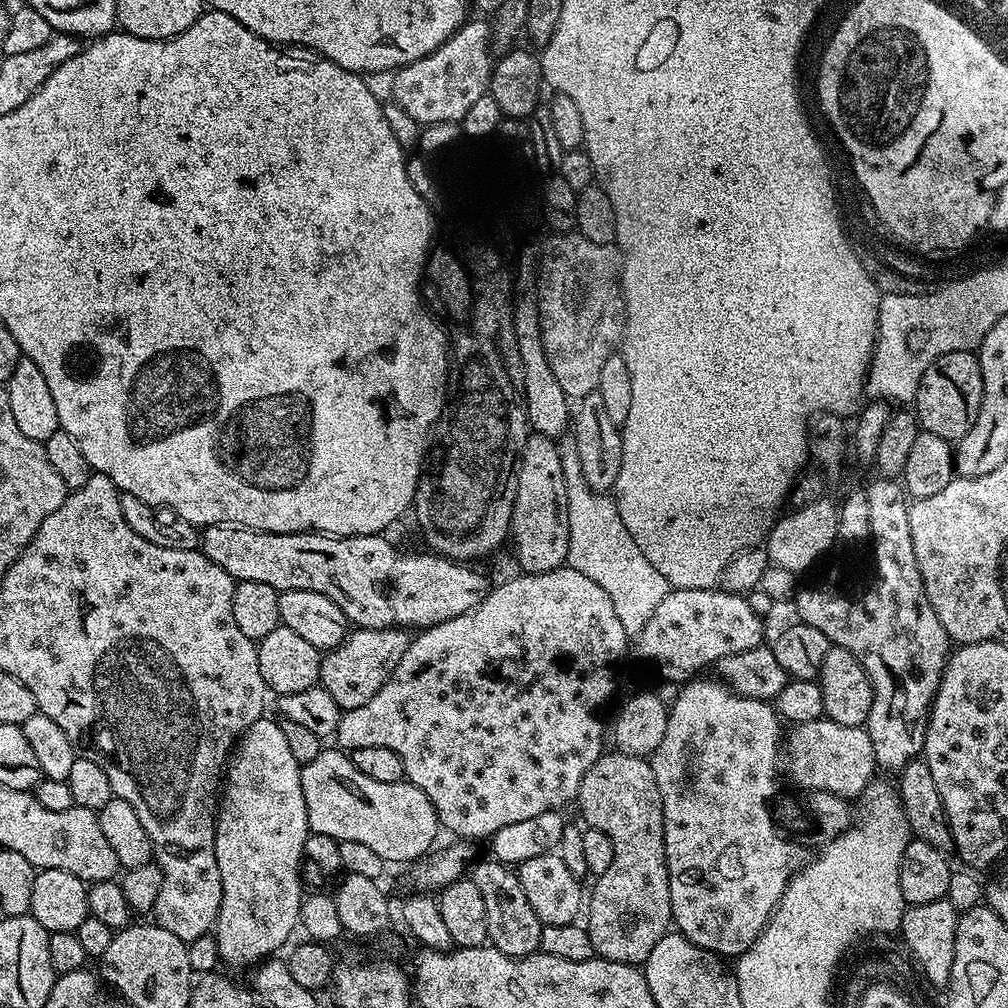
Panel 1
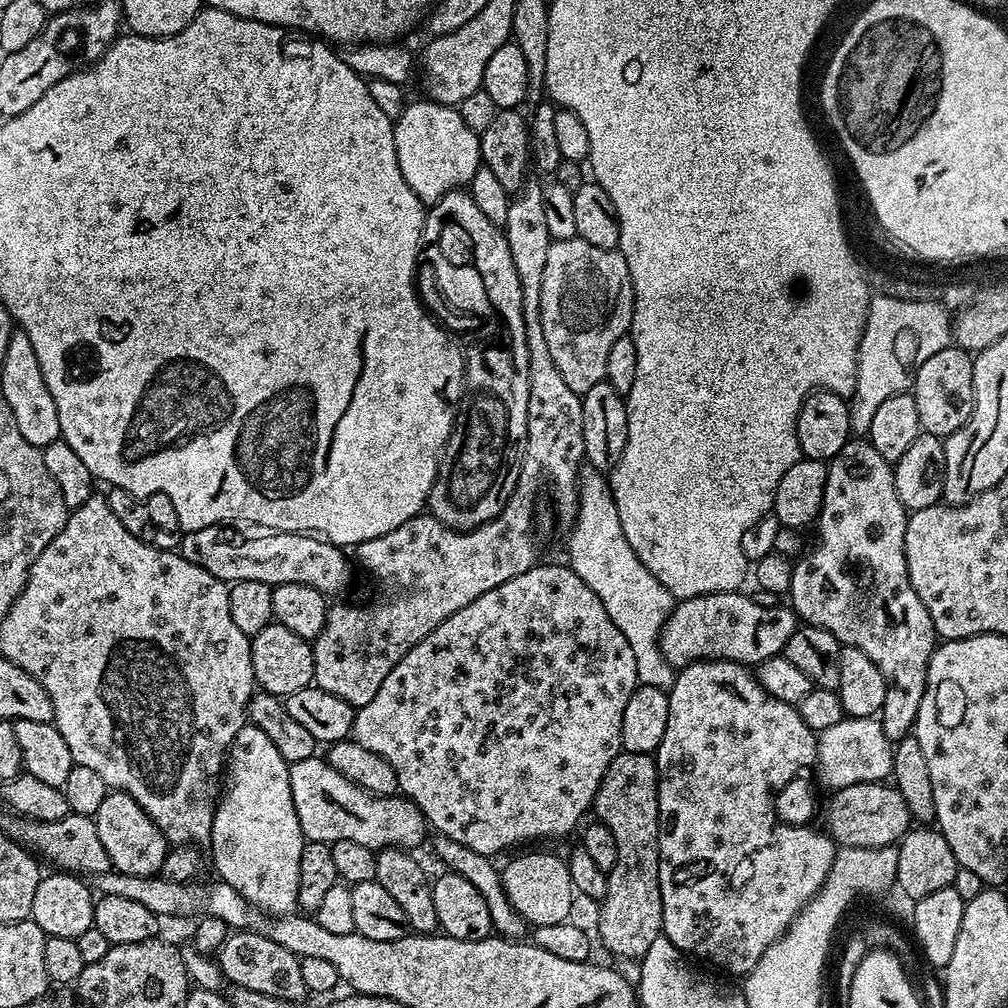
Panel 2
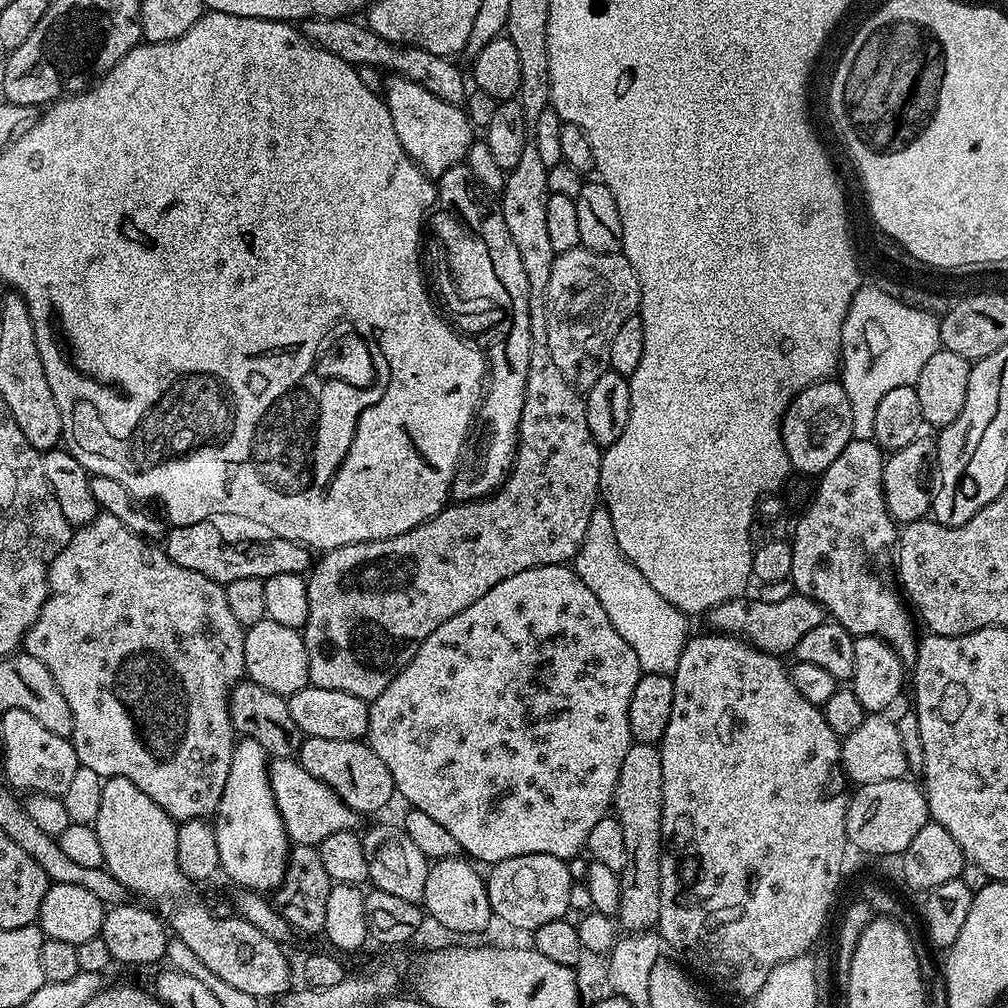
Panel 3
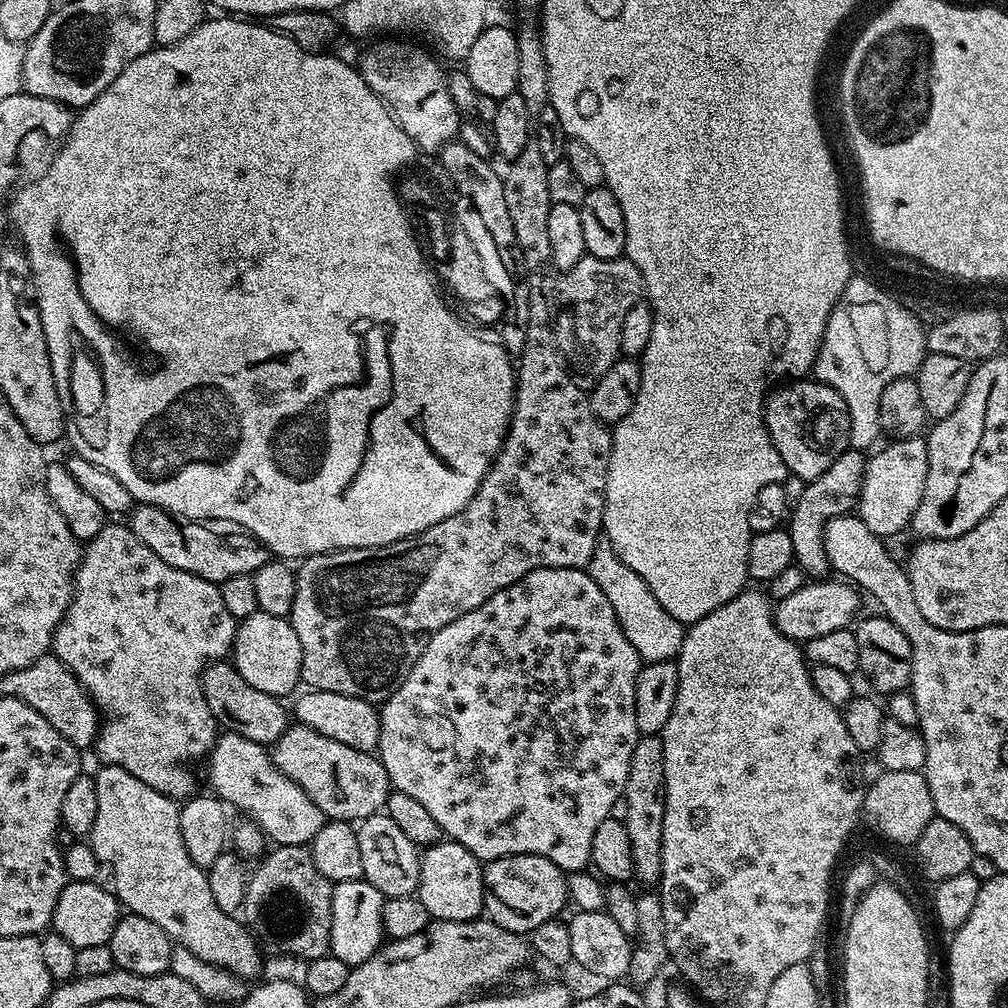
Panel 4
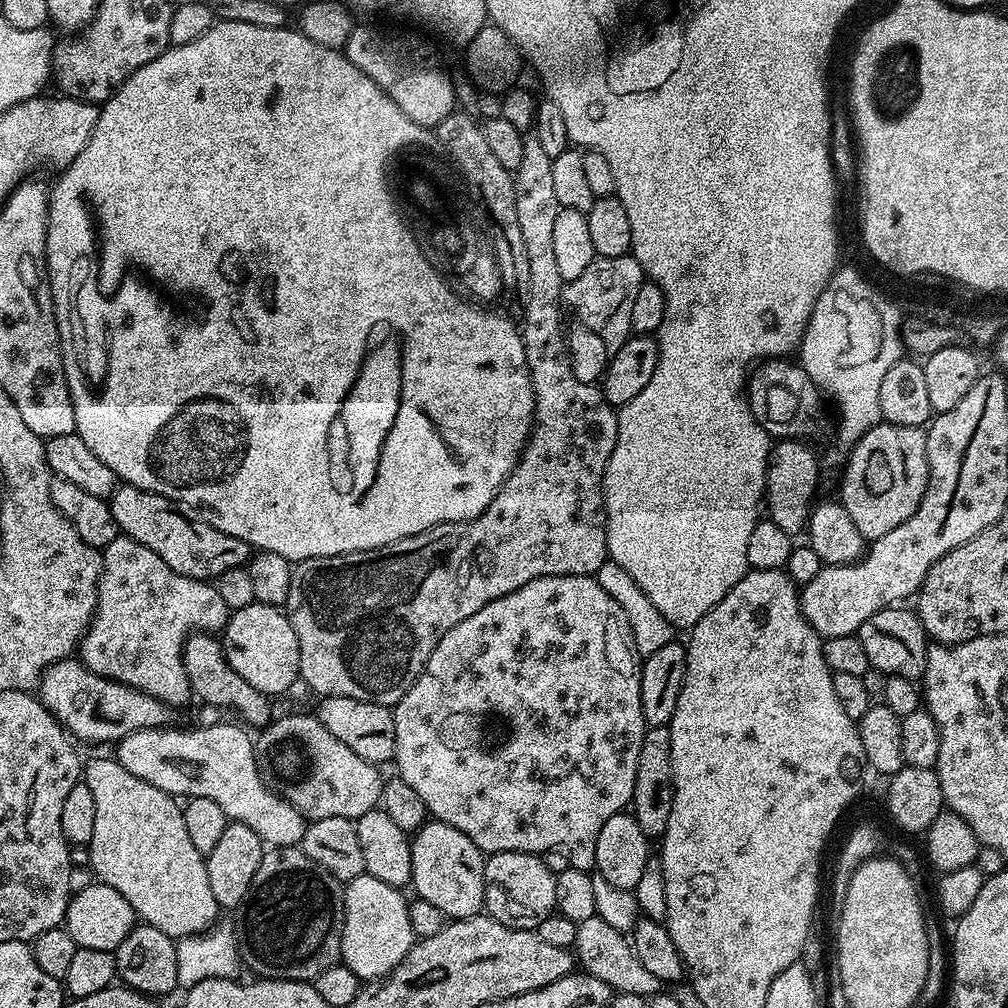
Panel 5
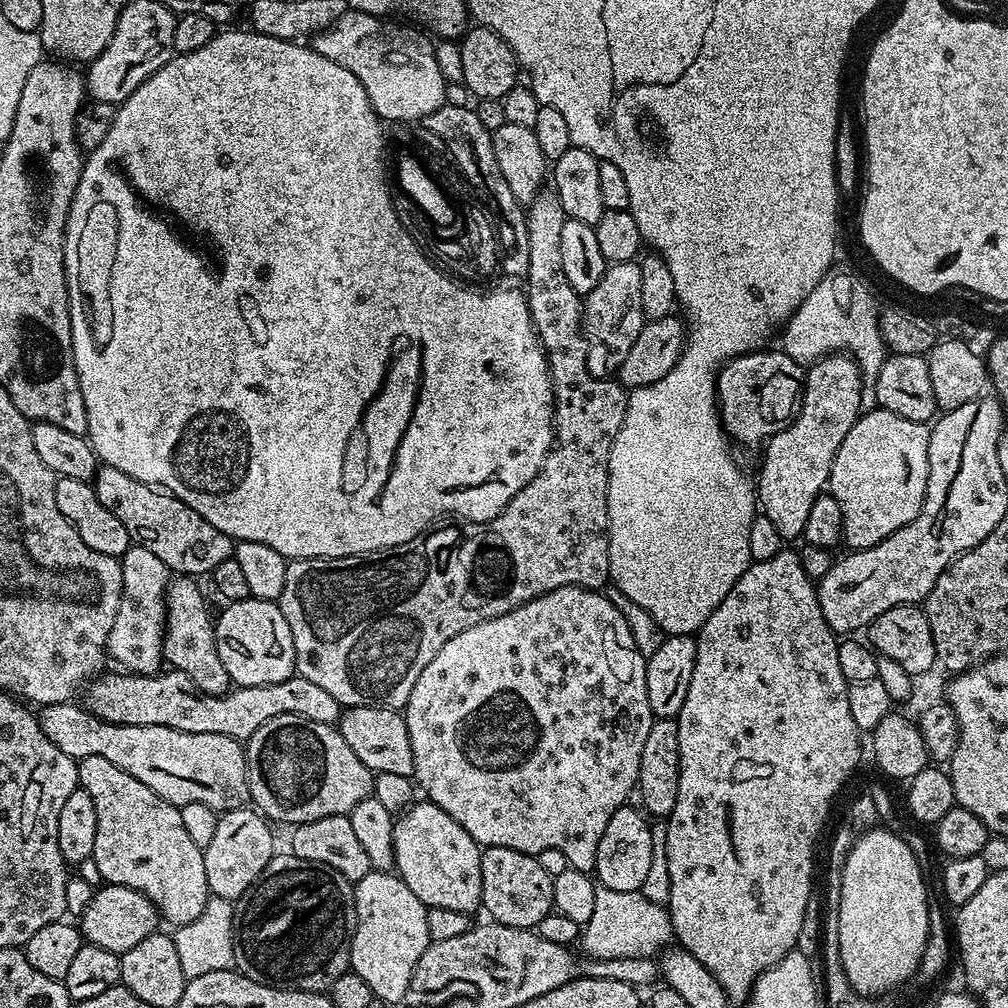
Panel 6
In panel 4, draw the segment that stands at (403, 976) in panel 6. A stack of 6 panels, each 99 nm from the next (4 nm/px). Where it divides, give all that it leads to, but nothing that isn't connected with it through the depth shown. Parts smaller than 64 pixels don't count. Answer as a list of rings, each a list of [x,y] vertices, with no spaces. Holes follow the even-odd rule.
[[[366,879],[335,882],[330,902],[330,954],[350,966],[366,962],[385,943],[382,910],[386,897]]]

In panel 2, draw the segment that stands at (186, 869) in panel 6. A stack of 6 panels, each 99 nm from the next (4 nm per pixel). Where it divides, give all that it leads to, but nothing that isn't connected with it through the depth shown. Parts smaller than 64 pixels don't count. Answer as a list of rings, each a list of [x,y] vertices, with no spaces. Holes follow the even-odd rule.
[[[109,790],[106,798],[102,798],[102,806],[98,806],[95,817],[98,839],[106,846],[106,854],[110,854],[112,868],[122,874],[138,874],[139,876],[155,876],[159,873],[162,862],[167,858],[170,845],[162,830],[130,798],[130,794]],[[251,930],[233,931],[218,951],[220,973],[229,985],[246,986],[246,990],[258,990],[258,994],[270,994],[293,1002],[309,995],[306,982],[302,982],[300,961],[301,957],[286,950],[286,946],[278,946],[278,942]]]

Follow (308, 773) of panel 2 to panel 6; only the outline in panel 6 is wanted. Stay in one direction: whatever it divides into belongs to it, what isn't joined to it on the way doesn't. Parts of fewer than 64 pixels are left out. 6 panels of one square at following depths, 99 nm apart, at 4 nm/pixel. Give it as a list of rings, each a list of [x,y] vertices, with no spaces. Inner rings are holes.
[[[76,702],[43,705],[39,709],[38,719],[42,726],[42,734],[46,734],[46,738],[50,738],[50,742],[54,742],[58,750],[62,750],[62,754],[72,757],[77,762],[91,756],[106,758],[106,762],[114,762],[118,770],[134,774],[134,778],[138,778],[142,786],[150,786],[154,794],[171,804],[201,804],[210,806],[217,814],[223,814],[228,809],[241,807],[249,799],[245,745],[226,734],[190,734],[182,730],[170,730],[170,726],[111,724],[93,715],[85,707],[80,705],[79,708]]]

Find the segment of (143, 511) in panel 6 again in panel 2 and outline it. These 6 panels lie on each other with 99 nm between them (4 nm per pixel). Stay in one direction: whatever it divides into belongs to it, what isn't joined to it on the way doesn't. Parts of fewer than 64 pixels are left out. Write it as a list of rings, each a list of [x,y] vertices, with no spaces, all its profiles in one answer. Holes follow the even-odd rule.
[[[213,526],[210,528],[203,528],[202,530],[198,530],[197,532],[184,532],[180,538],[180,546],[179,553],[181,556],[184,556],[190,562],[194,562],[198,566],[202,566],[202,570],[206,570],[210,574],[214,574],[214,578],[218,578],[219,580],[223,580],[225,582],[235,582],[238,580],[249,580],[250,582],[266,582],[267,584],[271,584],[273,586],[277,584],[285,584],[286,582],[298,582],[299,584],[309,584],[310,586],[314,586],[319,590],[319,592],[323,592],[325,597],[328,598],[336,598],[332,596],[336,596],[339,592],[344,592],[348,588],[348,583],[352,580],[352,568],[353,565],[350,563],[348,565],[348,560],[344,557],[345,549],[343,547],[337,546],[335,544],[328,543],[327,540],[315,535],[315,534],[301,534],[299,532],[274,532],[269,531],[267,534],[256,534],[260,536],[252,536],[249,540],[236,540],[231,544],[228,540],[220,540],[220,531],[219,527]]]

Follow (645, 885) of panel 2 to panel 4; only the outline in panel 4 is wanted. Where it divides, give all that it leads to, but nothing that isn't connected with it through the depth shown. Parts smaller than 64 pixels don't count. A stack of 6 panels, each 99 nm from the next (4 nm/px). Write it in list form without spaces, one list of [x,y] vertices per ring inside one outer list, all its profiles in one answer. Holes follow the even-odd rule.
[[[641,735],[630,758],[630,774],[622,797],[622,819],[630,834],[630,852],[634,854],[633,877],[644,884],[659,885],[662,870],[662,818],[664,817],[664,759],[659,735]]]

